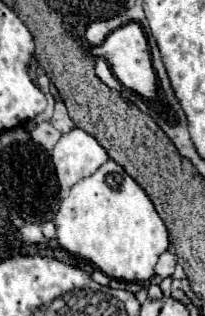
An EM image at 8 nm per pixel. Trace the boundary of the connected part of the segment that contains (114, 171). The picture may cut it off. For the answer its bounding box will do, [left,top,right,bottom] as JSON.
[54,160,168,284]

